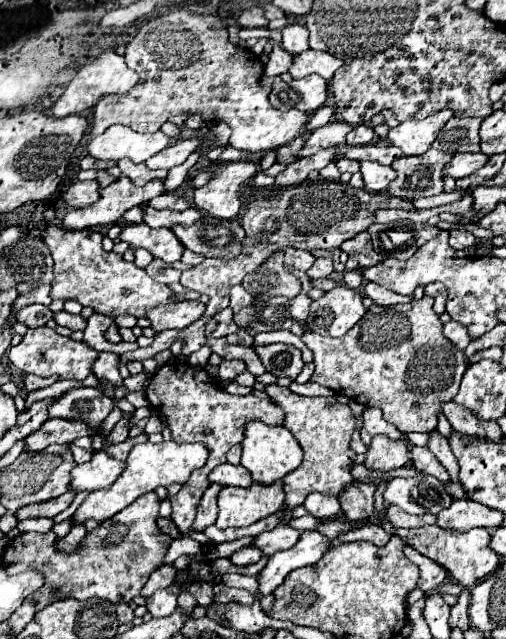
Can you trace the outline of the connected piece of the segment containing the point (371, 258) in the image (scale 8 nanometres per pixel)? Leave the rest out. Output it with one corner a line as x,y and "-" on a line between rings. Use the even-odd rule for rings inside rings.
368,232
356,234
356,238
346,240
340,248
350,256
348,262
346,262
346,270
348,272
350,270
362,270
362,268
372,266
372,264
376,264
376,262
380,262
384,258
378,252
374,252

